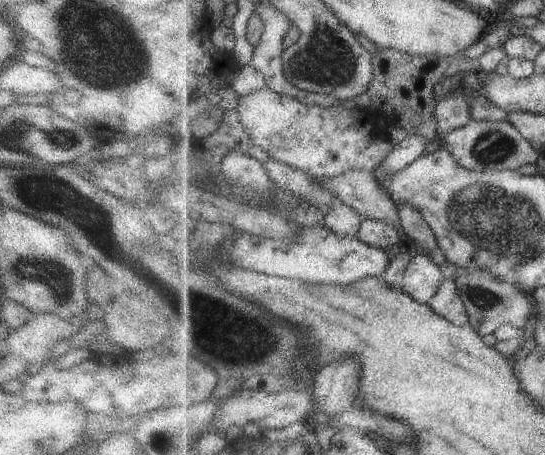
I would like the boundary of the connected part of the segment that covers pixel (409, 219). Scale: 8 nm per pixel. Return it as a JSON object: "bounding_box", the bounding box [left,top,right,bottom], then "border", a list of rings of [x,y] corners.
{"bounding_box":[400,204,440,251],"border":[[[413,204],[400,207],[400,221],[406,233],[428,251],[440,247],[439,238],[428,219],[421,214],[421,210]]]}

